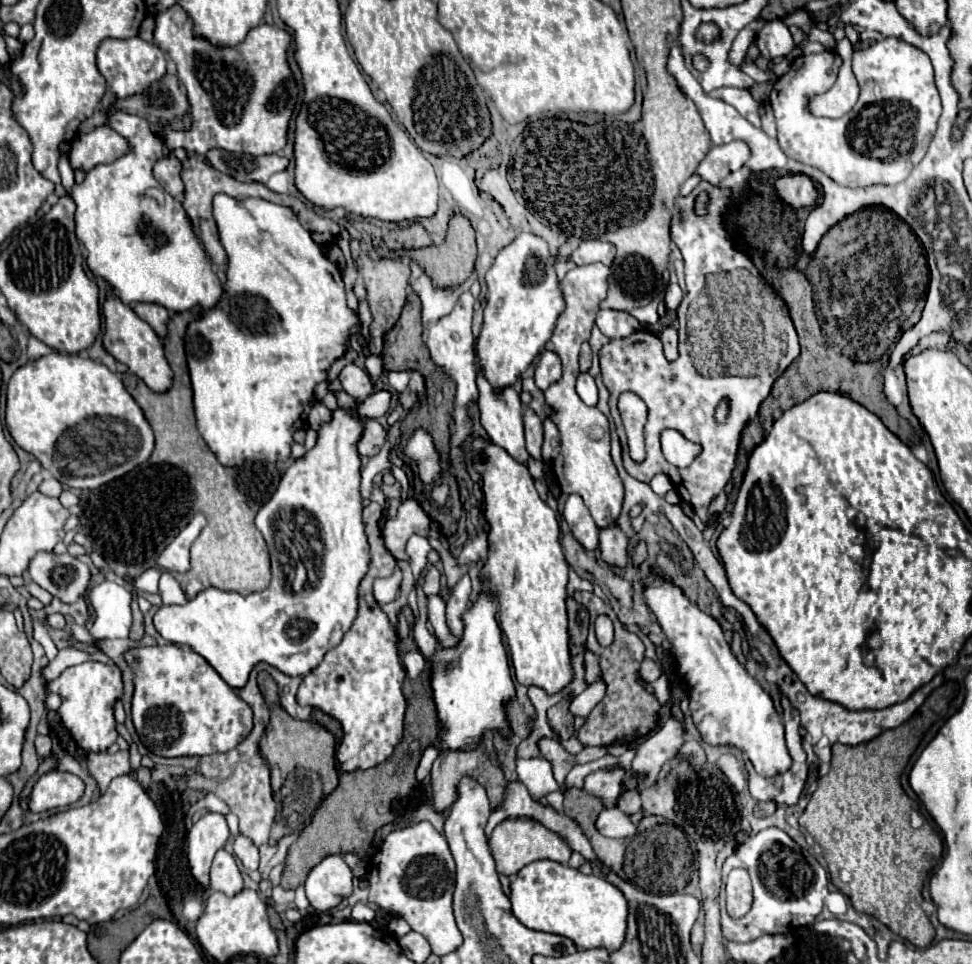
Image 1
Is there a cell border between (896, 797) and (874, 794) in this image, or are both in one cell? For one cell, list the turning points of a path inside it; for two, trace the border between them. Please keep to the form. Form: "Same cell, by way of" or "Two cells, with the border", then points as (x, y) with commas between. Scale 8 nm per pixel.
Same cell, by way of (884, 790)

